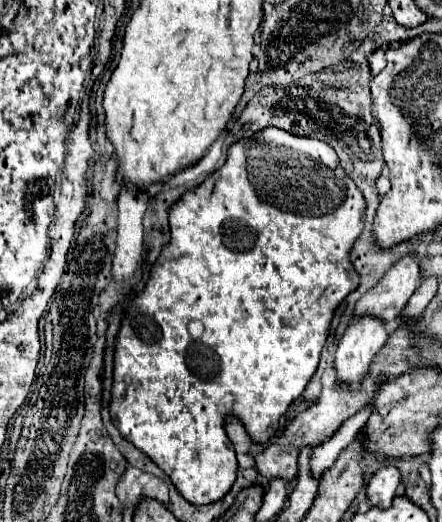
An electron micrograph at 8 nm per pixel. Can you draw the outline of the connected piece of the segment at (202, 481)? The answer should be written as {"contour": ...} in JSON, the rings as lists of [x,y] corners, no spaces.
{"contour":[[[264,128],[252,138],[240,140],[228,148],[228,160],[218,172],[218,180],[208,198],[198,198],[196,188],[186,192],[168,210],[170,218],[170,242],[166,244],[153,264],[150,280],[142,294],[138,294],[122,318],[122,326],[114,342],[114,378],[112,378],[112,400],[110,416],[120,434],[144,452],[160,470],[164,470],[180,496],[194,506],[216,502],[222,498],[236,480],[236,454],[228,446],[228,436],[222,434],[224,420],[238,416],[252,438],[252,442],[266,444],[278,430],[278,420],[284,416],[288,406],[304,392],[308,380],[314,376],[320,360],[320,350],[328,338],[332,314],[336,306],[358,286],[358,274],[350,264],[350,250],[364,228],[366,200],[356,184],[340,170],[336,152],[320,140],[300,138],[280,128]]]}

